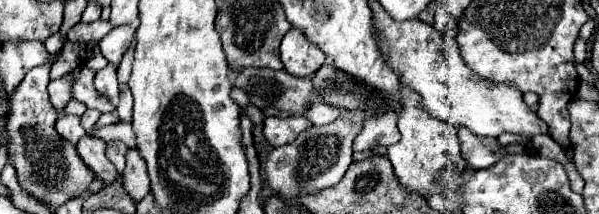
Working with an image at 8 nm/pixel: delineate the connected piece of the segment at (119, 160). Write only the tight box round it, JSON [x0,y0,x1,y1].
[106,141,130,171]

